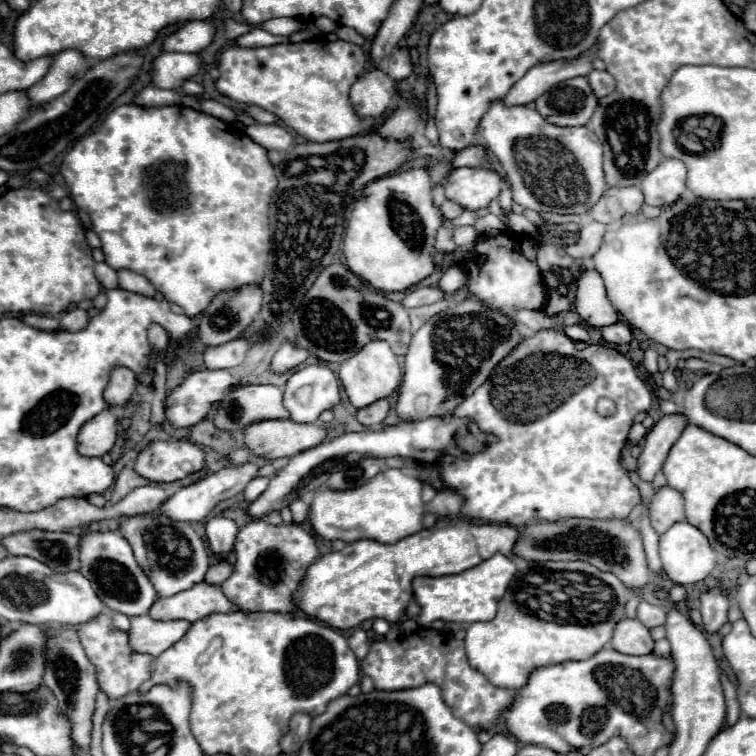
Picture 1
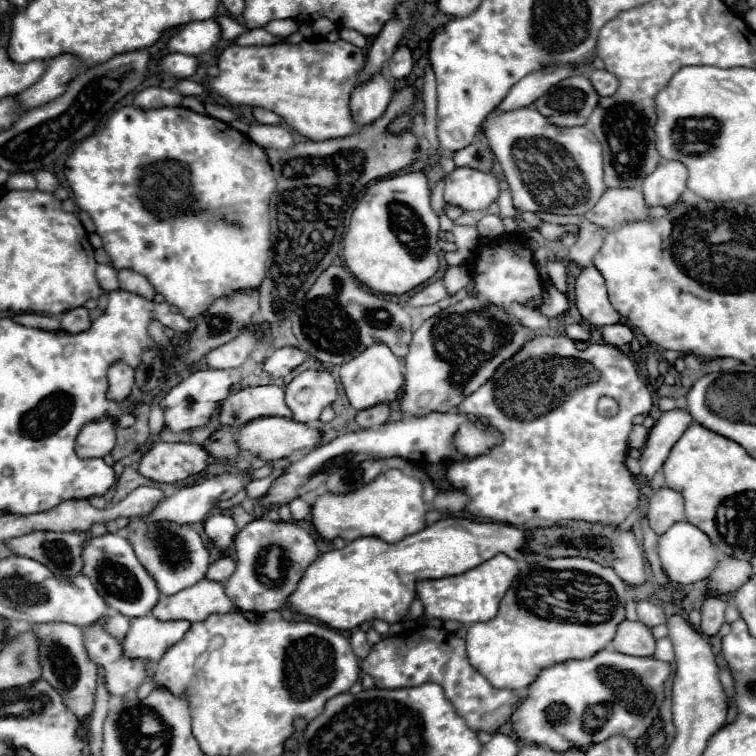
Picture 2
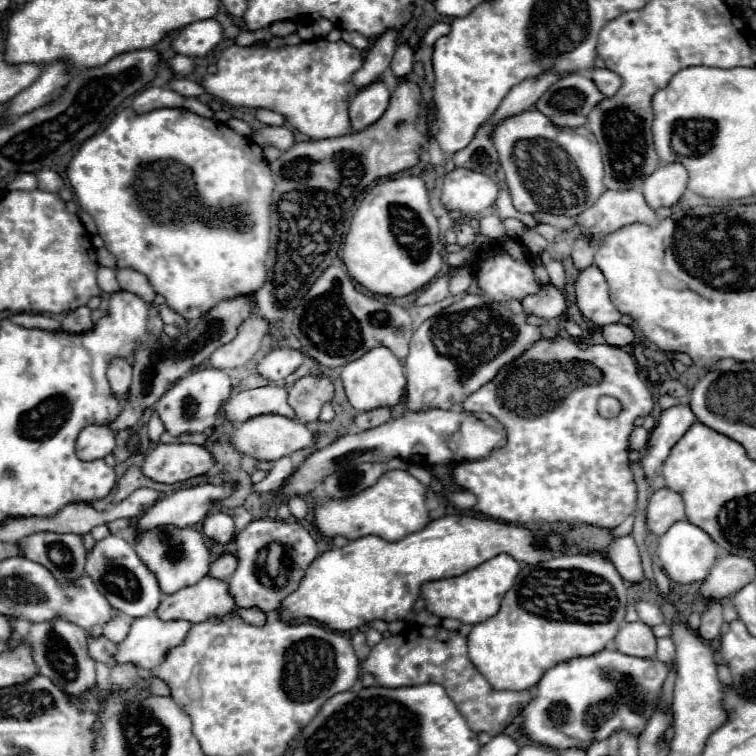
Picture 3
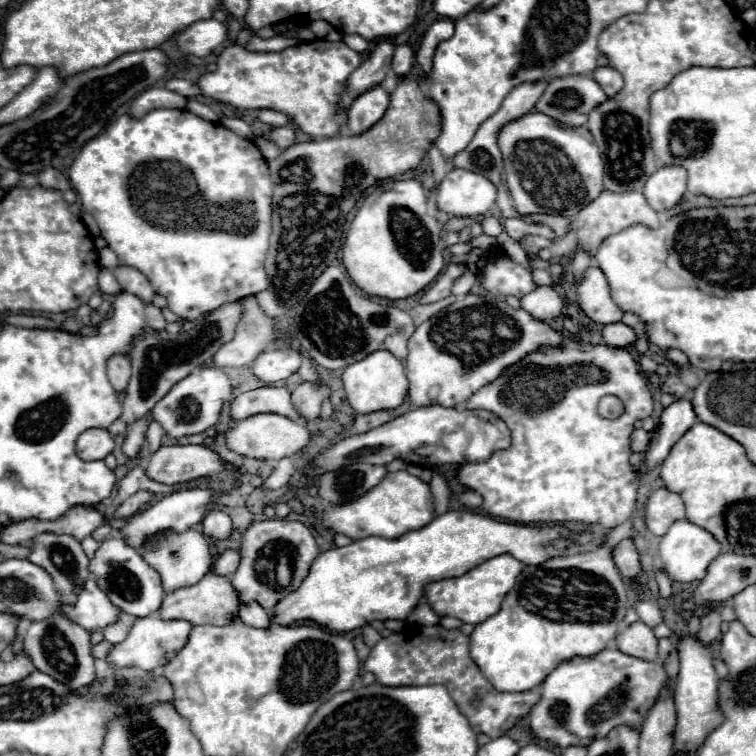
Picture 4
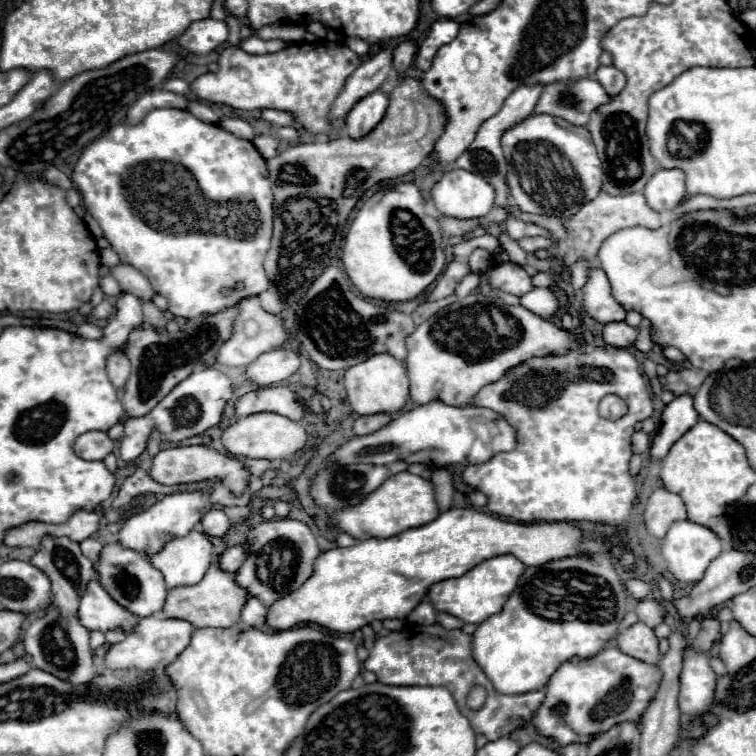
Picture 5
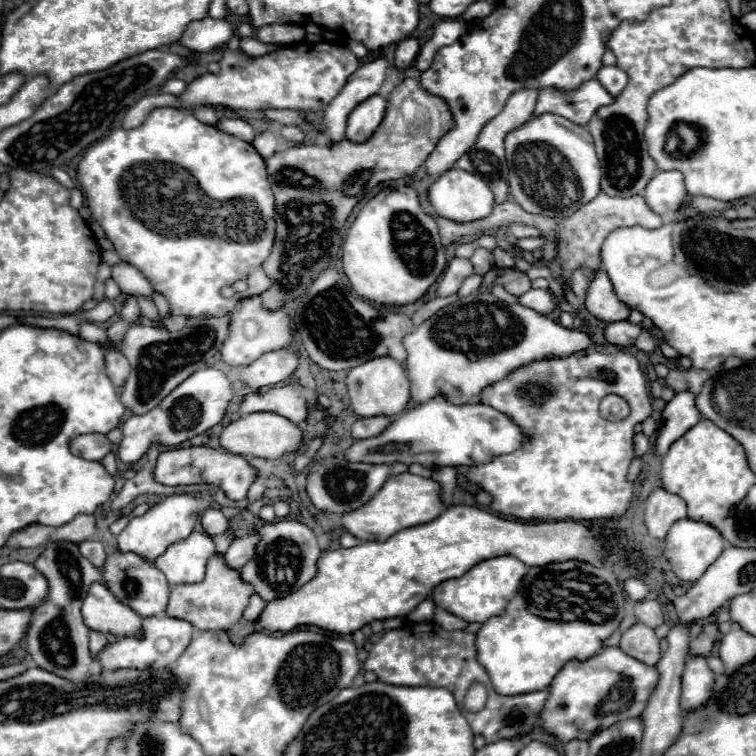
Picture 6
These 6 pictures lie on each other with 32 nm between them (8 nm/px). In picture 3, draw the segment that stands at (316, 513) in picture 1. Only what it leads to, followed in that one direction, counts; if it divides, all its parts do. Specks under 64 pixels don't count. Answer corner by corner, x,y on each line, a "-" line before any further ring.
404,470
386,472
368,492
352,496
352,500
326,500
316,508
316,526
326,536
344,536
358,540
364,536
380,536
384,540
400,540
408,532
418,532
430,522
430,510
426,506
426,486

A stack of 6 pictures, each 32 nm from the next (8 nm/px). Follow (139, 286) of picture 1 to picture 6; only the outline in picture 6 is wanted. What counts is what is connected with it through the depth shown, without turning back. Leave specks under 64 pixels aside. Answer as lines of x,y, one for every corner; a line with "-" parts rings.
118,262
112,266
112,278
116,280
116,284
120,284
120,290
124,294
150,296
154,292
152,284
146,280
146,276
126,262

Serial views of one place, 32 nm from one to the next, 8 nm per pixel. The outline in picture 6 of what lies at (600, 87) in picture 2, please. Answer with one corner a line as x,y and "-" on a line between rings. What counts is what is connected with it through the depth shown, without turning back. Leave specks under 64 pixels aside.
604,66
600,68
600,72
596,74
596,78
600,80
600,84
612,94
612,96
618,96
626,84
628,84
628,74
616,66

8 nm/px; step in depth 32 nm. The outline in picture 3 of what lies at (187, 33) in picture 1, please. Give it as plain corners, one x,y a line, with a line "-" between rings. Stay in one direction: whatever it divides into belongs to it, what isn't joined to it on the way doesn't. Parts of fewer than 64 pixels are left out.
214,18
192,22
180,30
172,48
184,56
206,56
214,46
224,40
224,28

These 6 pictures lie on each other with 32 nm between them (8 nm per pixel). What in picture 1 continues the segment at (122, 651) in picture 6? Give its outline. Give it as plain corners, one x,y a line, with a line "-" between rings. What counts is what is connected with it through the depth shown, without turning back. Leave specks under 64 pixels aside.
134,616
130,618
130,622
132,622
128,632
130,650
136,654
148,654
152,658
158,658
164,650
176,644
190,628
190,622
186,620
160,622
150,616

